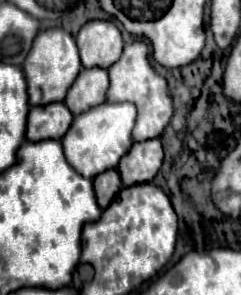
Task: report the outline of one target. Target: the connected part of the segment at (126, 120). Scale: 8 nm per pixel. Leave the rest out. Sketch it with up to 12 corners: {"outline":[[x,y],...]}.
{"outline":[[104,102],[62,138],[84,178],[116,168],[132,146],[136,106]]}

